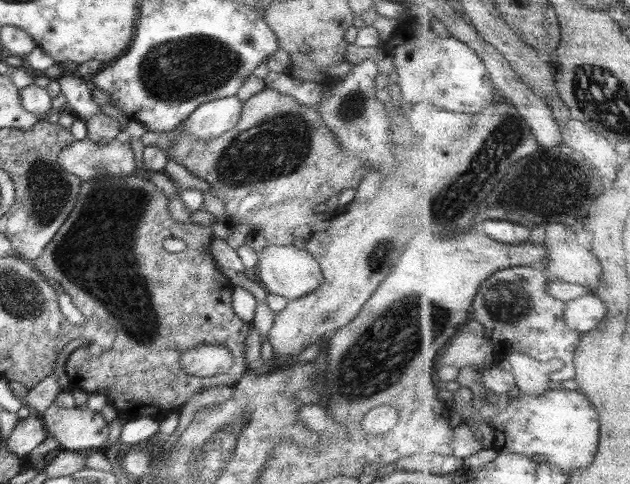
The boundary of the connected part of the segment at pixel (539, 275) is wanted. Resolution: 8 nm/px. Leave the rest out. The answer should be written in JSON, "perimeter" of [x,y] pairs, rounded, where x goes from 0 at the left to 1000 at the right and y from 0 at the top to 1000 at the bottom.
{"perimeter":[[[816,550],[783,564],[757,601],[751,622],[748,659],[770,680],[770,696],[784,715],[784,733],[800,738],[808,725],[825,727],[862,752],[876,742],[895,746],[895,762],[879,767],[875,787],[913,785],[913,736],[924,711],[924,688],[898,671],[898,626],[873,605],[875,576],[867,556],[849,550]]]}

